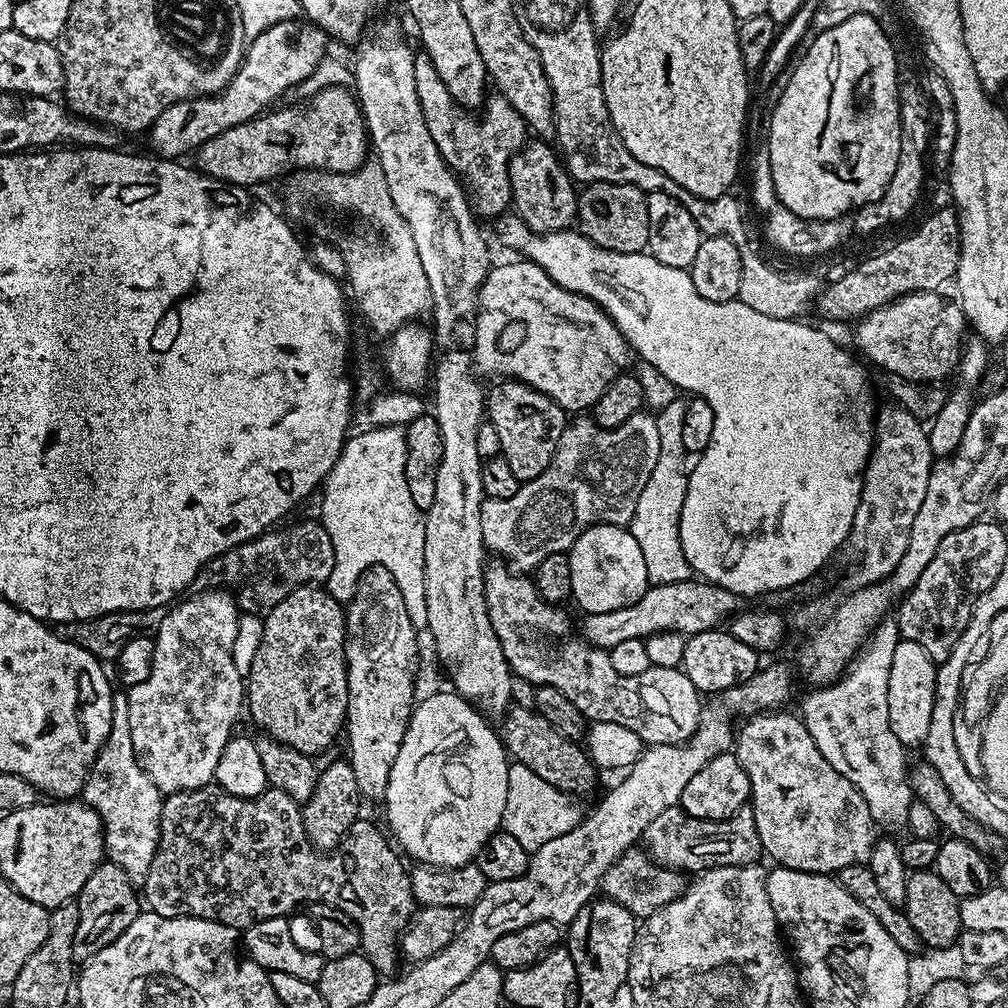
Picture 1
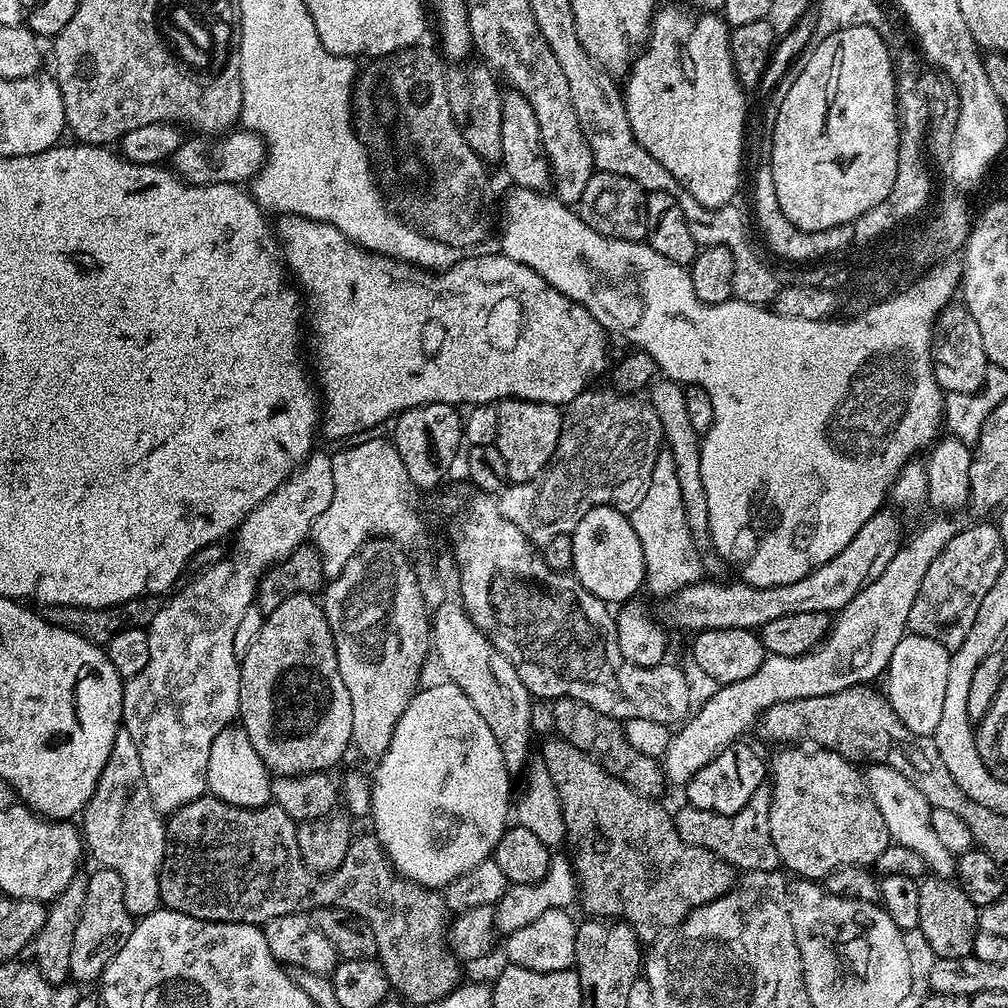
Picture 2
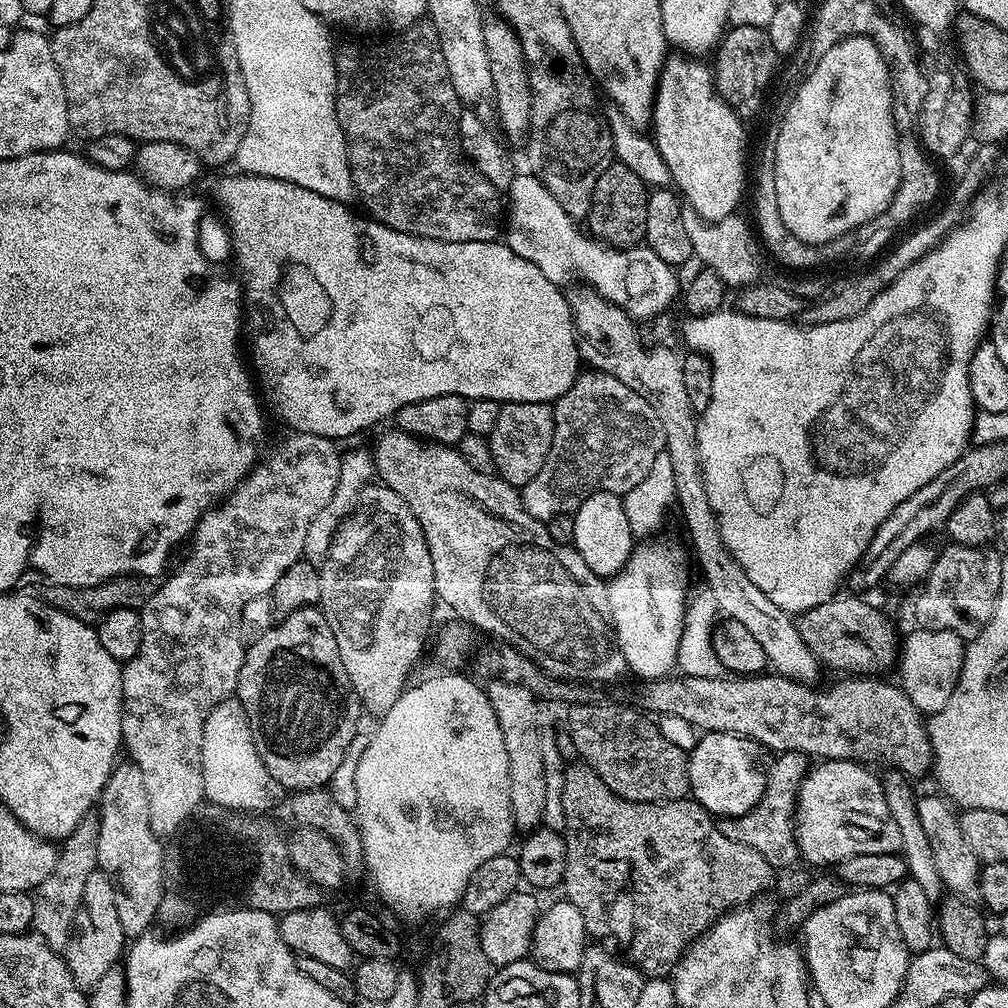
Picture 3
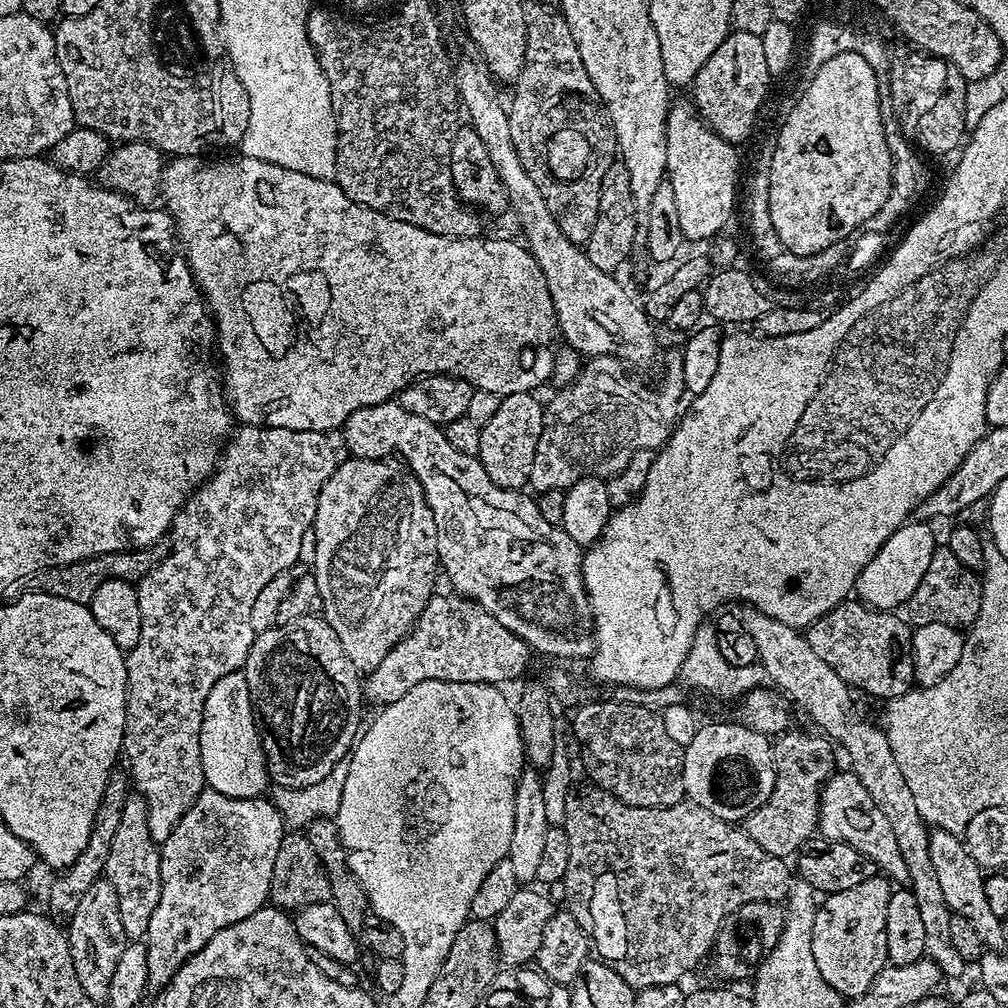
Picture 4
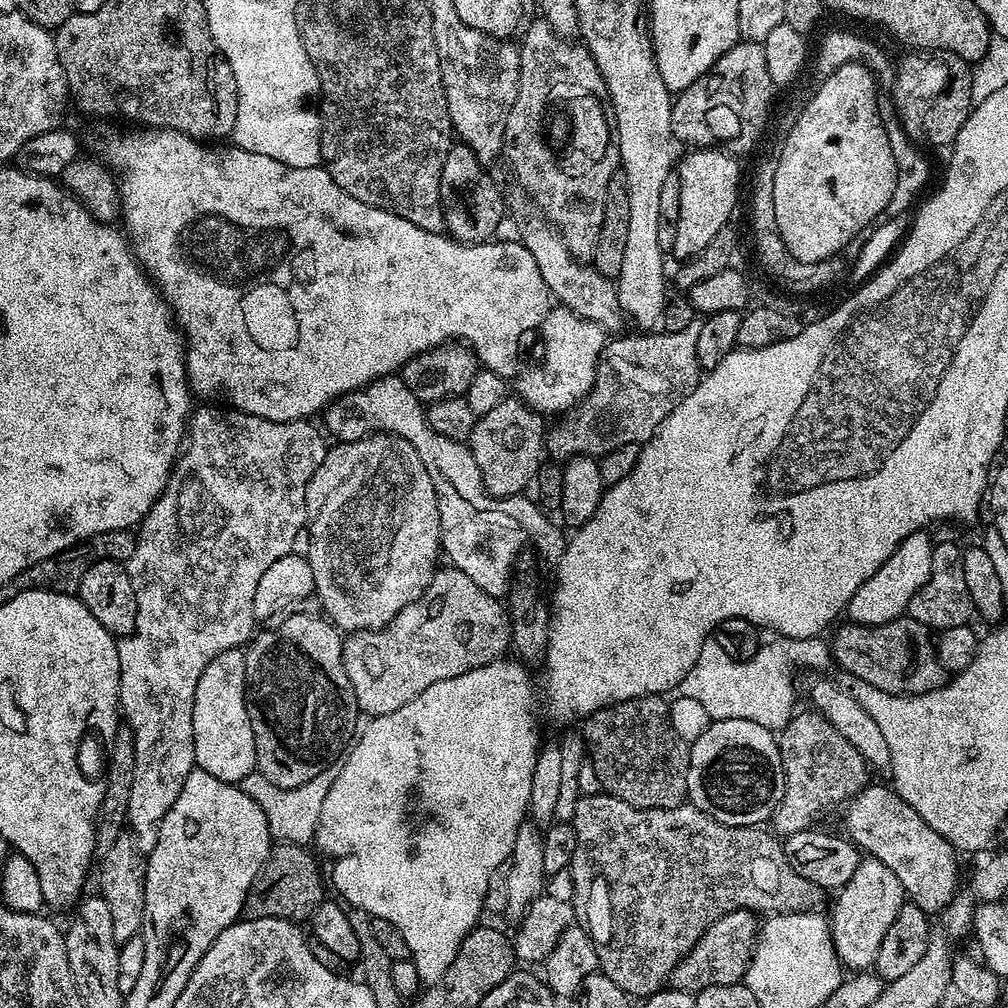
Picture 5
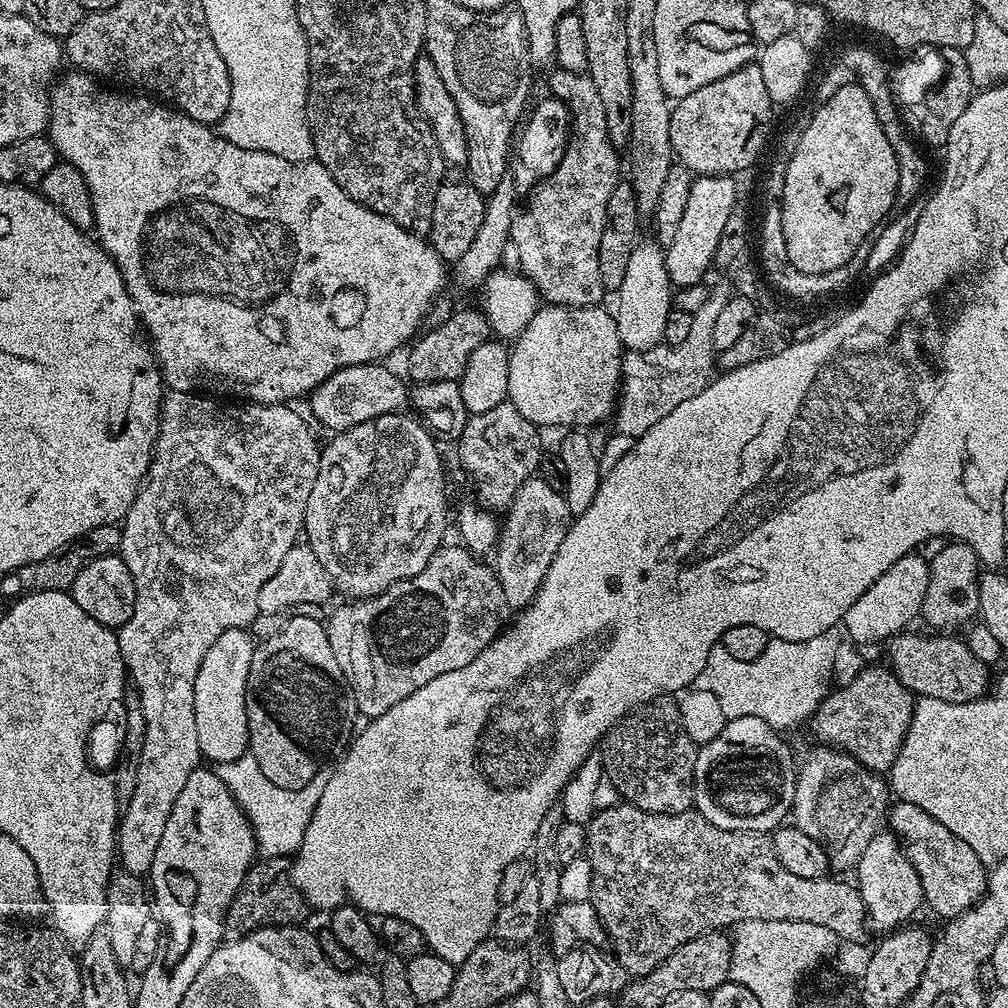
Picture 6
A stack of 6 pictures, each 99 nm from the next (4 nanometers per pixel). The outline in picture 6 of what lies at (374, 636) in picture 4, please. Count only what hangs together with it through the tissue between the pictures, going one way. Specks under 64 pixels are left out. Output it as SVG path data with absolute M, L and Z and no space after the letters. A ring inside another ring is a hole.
M407 411L391 412L382 414L370 422L355 424L352 428L347 428L344 432L335 433L331 437L332 441L323 445L320 453L320 465L318 466L318 478L314 482L314 490L310 490L310 498L306 502L306 514L304 515L303 535L306 537L308 547L314 550L318 562L326 570L326 574L334 582L337 593L345 592L348 598L363 598L366 596L377 596L380 592L385 592L394 582L399 580L409 580L422 570L430 562L430 558L436 549L445 543L444 527L450 524L448 516L448 492L444 489L444 464L440 461L440 452L436 449L437 437L425 427L415 415L408 416Z

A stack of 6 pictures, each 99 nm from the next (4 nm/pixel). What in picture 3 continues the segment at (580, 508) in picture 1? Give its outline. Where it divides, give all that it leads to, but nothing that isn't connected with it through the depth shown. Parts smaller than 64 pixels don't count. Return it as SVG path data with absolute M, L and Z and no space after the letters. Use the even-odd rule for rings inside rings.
M595 370L585 371L573 382L570 390L566 390L566 394L557 398L554 402L555 446L544 459L542 470L538 470L532 481L522 488L524 508L535 520L547 522L555 516L572 514L579 506L581 497L589 492L609 491L623 497L625 492L634 490L634 486L646 478L650 466L654 466L655 455L664 451L662 422L658 422L658 414L651 410L628 412L628 399L628 387L621 380Z

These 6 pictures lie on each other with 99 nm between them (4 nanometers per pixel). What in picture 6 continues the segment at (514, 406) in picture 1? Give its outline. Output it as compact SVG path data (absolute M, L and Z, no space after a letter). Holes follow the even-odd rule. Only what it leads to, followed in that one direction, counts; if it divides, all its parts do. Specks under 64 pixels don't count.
M507 402L477 416L469 415L458 445L460 464L468 471L472 488L476 491L475 503L493 514L503 513L511 506L522 482L537 475L542 455L539 434L537 425L526 422L526 418Z

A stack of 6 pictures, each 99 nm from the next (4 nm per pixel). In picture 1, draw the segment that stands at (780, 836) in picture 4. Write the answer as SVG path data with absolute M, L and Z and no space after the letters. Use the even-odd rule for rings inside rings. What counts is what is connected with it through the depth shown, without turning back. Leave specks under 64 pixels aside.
M679 806L662 810L662 814L646 826L642 844L657 864L688 874L699 873L705 868L754 864L761 859L764 850L762 829L754 822L754 814L748 806L739 808L724 820L694 818Z

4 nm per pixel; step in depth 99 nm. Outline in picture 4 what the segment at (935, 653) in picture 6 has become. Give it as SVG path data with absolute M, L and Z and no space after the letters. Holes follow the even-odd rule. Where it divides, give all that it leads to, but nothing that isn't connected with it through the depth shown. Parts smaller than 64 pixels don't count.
M849 598L818 618L806 630L810 650L838 674L848 687L877 696L881 702L893 700L913 691L916 684L916 666L912 653L913 625L907 619L899 620L892 612L879 612L861 604L859 599Z

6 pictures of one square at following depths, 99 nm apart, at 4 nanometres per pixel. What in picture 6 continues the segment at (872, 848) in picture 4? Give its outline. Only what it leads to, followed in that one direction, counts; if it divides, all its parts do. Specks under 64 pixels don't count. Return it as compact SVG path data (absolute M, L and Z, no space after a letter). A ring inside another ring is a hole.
M900 800L893 803L890 808L890 824L891 820L891 831L902 841L908 861L912 863L922 882L924 904L932 907L938 915L944 916L943 918L961 916L966 909L973 908L984 895L984 889L988 883L985 861L980 860L978 854L974 854L974 850L970 850L970 846L966 846L966 842L962 842L962 838L950 834L950 830L946 830L946 826L942 826L942 822L938 822L938 818L930 818L930 814L926 814L926 810L914 806L910 802Z

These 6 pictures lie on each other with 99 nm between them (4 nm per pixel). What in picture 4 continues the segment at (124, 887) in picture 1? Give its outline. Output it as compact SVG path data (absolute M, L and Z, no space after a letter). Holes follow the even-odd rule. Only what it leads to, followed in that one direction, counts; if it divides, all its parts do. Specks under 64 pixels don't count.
M103 878L93 882L78 898L78 906L74 906L69 920L72 921L66 924L66 935L70 958L74 962L74 974L91 1000L107 1001L110 977L114 974L114 962L118 962L122 947L118 900L110 882Z

